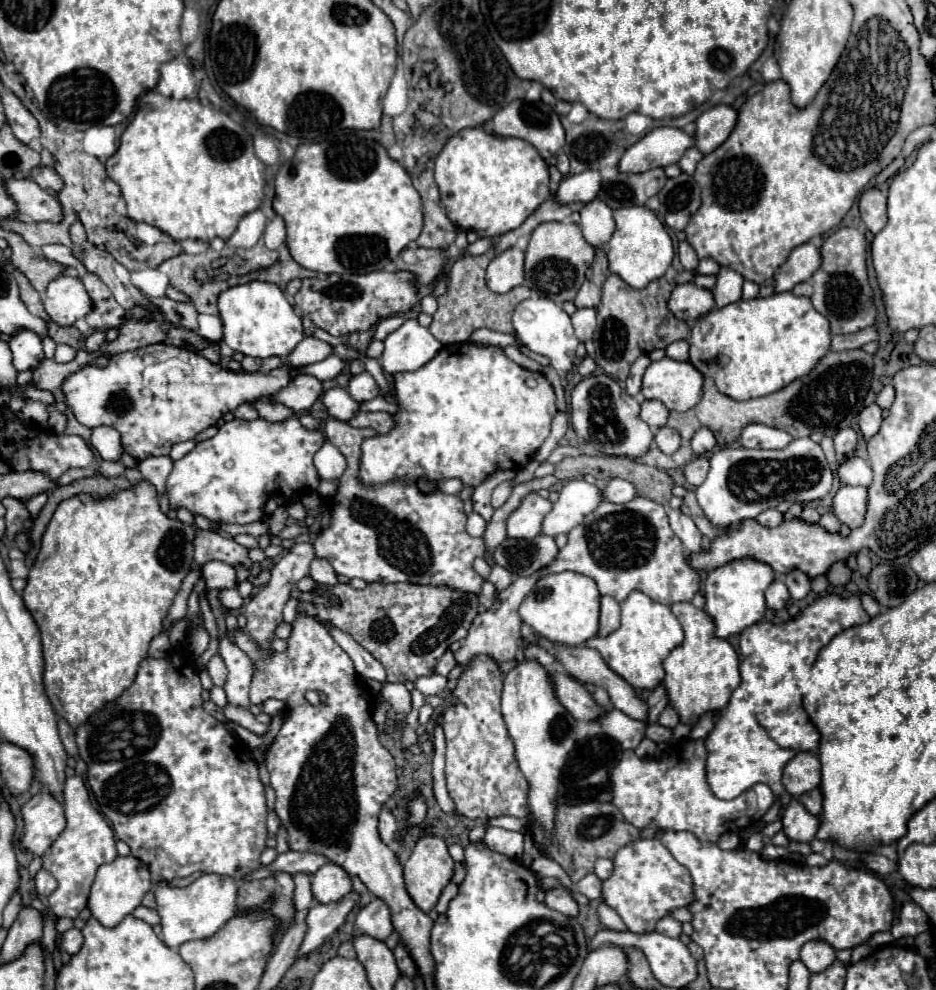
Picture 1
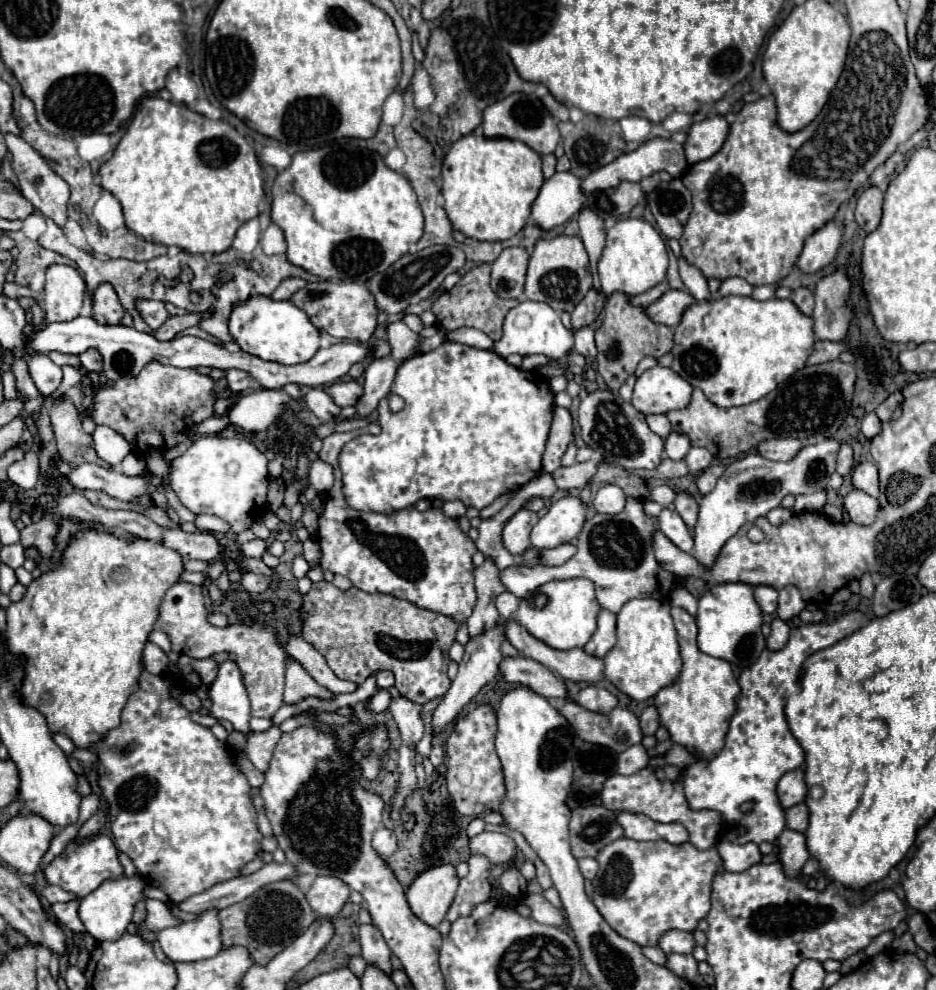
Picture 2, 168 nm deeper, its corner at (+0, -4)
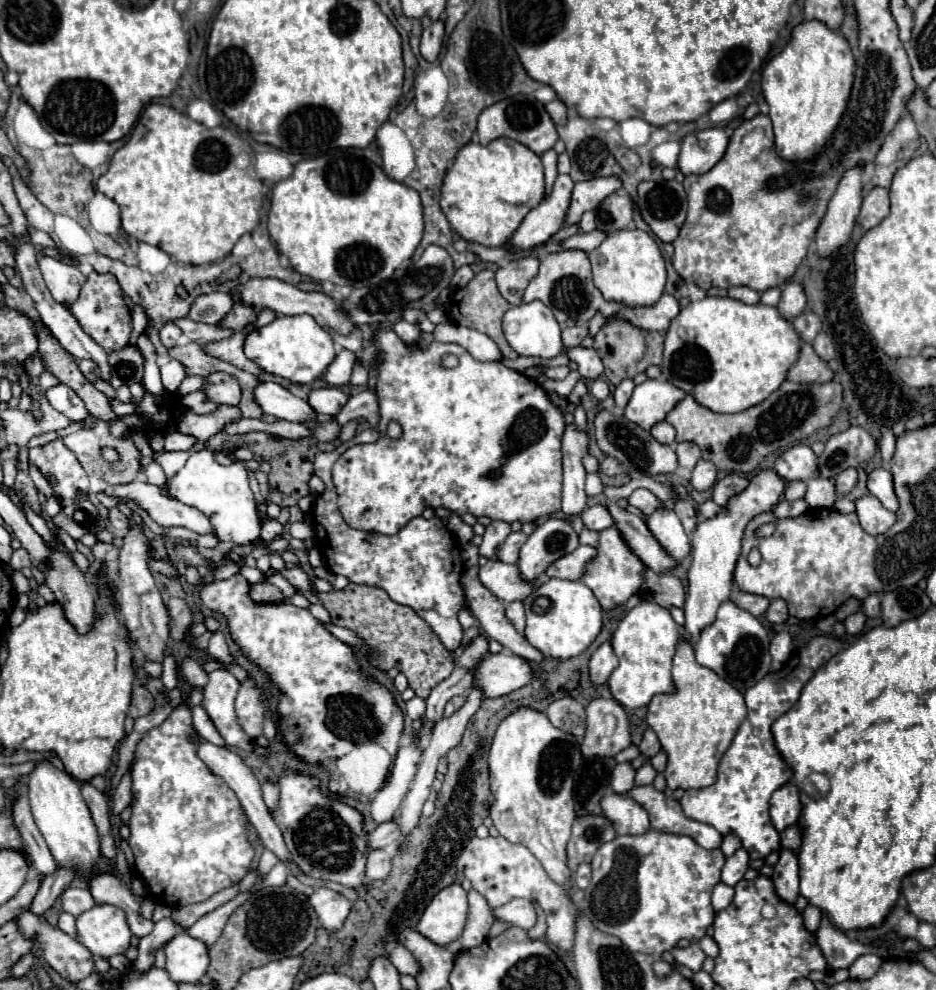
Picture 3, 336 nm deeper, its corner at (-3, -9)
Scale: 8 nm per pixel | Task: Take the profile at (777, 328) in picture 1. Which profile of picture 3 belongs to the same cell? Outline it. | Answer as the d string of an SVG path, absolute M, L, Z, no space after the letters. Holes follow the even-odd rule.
M703 298L681 308L679 316L671 322L665 336L663 352L663 376L677 388L691 394L701 406L711 412L743 412L759 402L763 402L771 392L775 392L785 380L789 368L797 362L803 340L793 328L791 320L783 318L777 308L765 304L747 306L733 298Z

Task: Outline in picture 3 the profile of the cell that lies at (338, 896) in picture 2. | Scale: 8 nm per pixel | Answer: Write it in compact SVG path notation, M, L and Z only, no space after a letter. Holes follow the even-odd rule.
M317 888L309 896L309 902L313 904L321 926L327 930L339 930L351 910L351 900L331 888Z

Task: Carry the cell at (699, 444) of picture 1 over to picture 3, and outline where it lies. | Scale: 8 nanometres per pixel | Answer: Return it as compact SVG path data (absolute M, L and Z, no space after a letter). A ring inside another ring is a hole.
M701 458L701 460L695 464L695 468L693 468L691 486L693 486L695 490L703 492L703 490L711 488L711 486L715 484L715 480L717 480L717 468L715 468L715 464Z

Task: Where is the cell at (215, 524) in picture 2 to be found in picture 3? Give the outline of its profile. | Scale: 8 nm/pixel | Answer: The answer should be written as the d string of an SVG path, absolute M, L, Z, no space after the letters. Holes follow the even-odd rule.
M133 480L127 484L107 484L103 492L111 498L135 502L163 528L183 526L193 530L195 534L213 534L213 528L205 514L179 502L171 494L163 494L161 486L153 486L143 480Z

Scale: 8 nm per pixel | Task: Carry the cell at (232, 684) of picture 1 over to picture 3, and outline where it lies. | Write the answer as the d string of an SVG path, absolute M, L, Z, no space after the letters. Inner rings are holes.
M213 670L209 674L209 682L203 688L203 708L209 718L225 738L227 746L237 746L245 752L255 750L255 742L245 734L237 720L235 712L235 696L239 690L239 680L227 670Z

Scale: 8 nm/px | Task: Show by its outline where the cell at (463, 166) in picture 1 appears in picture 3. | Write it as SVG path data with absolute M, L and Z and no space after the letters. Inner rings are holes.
M493 140L489 144L465 144L443 178L441 210L451 228L467 242L487 248L503 246L531 208L545 196L543 164L535 152L529 152L515 140Z

